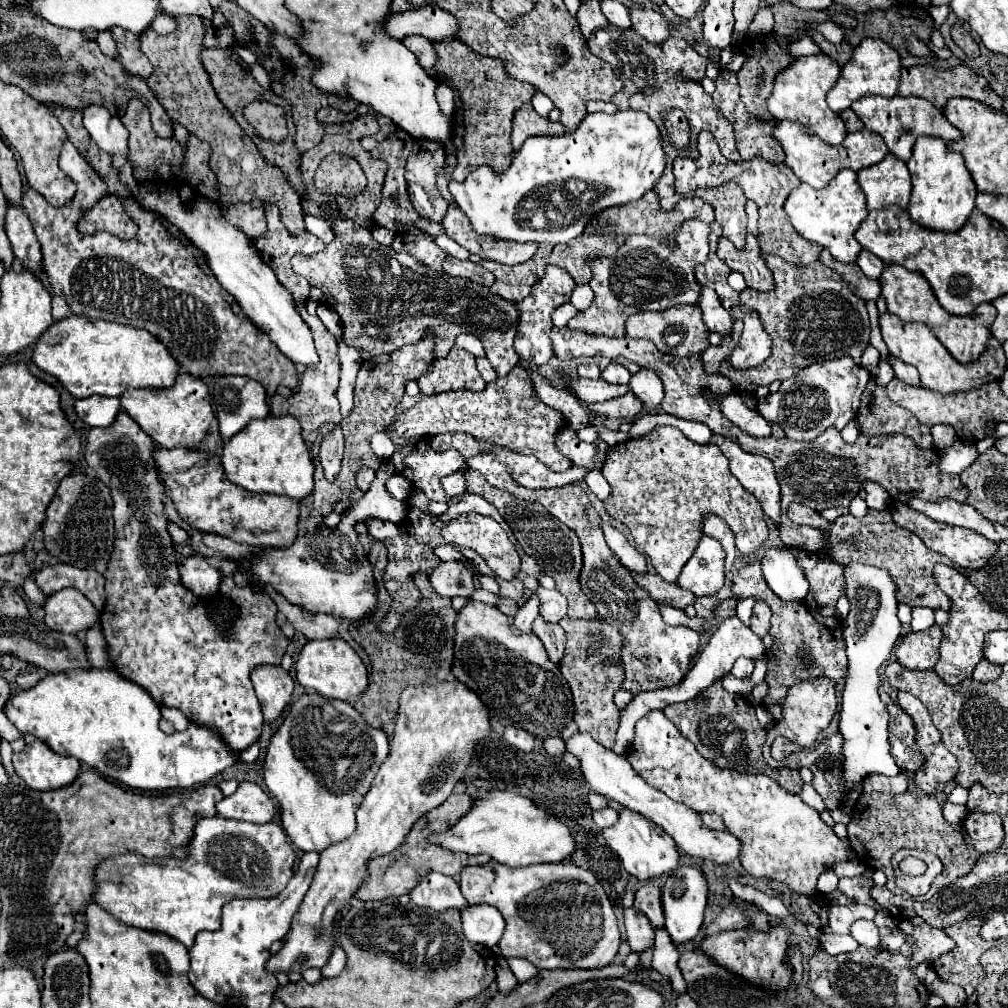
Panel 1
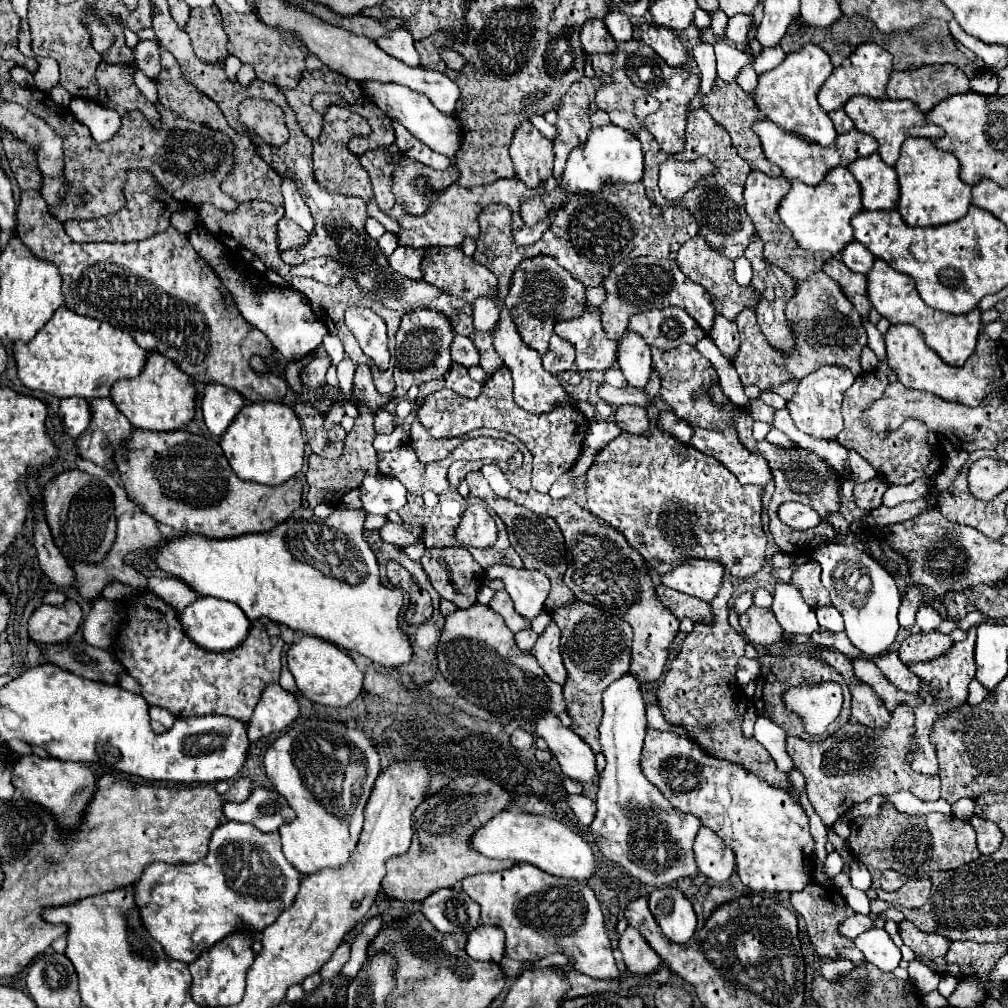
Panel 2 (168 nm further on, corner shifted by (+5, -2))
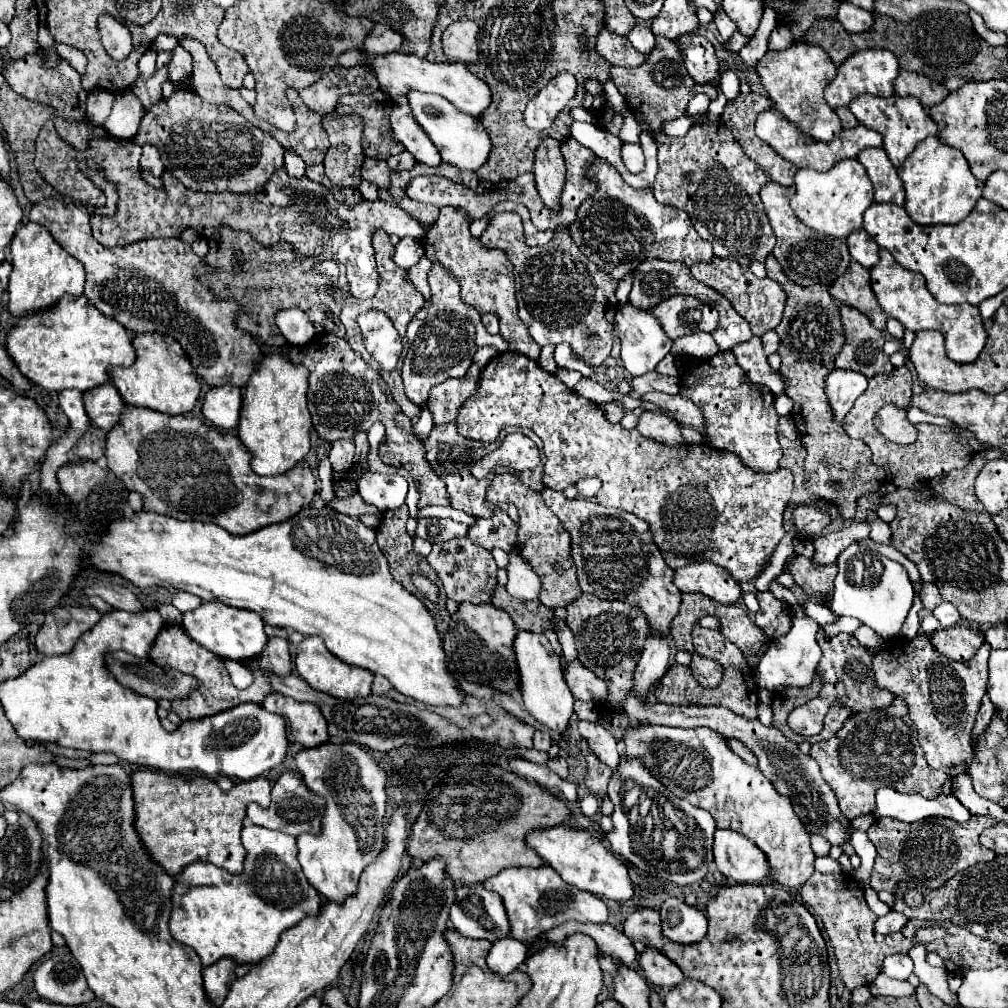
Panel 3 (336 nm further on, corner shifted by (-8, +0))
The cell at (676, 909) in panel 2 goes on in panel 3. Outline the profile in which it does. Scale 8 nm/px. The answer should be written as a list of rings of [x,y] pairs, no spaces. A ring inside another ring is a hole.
[[[667,898],[661,906],[661,928],[671,942],[695,944],[707,934],[707,918],[683,900]]]

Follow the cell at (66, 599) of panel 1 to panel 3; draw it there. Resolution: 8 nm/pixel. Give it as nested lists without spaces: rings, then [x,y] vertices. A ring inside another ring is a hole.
[[[59,606],[53,608],[35,636],[35,650],[45,656],[69,654],[79,636],[99,622],[101,614],[95,608]]]

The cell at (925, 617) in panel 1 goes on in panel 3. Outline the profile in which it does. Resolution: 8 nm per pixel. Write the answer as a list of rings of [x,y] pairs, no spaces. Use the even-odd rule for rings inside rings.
[[[943,602],[941,606],[937,606],[937,608],[933,610],[933,616],[941,622],[941,626],[943,626],[943,628],[955,626],[955,624],[961,620],[959,610],[957,610],[953,604],[947,604],[947,602]]]

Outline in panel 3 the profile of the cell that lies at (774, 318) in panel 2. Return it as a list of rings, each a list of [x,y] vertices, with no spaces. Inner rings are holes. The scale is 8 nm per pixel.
[[[769,254],[767,262],[767,276],[781,284],[787,294],[783,320],[775,328],[777,336],[781,338],[779,356],[781,356],[781,374],[787,382],[785,394],[793,400],[791,418],[803,438],[803,446],[807,450],[805,458],[805,488],[811,494],[811,502],[817,500],[833,500],[841,518],[851,520],[857,510],[857,500],[875,492],[885,482],[885,470],[875,466],[871,460],[871,450],[863,440],[853,440],[847,432],[831,418],[831,406],[827,406],[825,396],[825,378],[835,368],[835,354],[843,348],[845,342],[845,328],[841,322],[839,306],[835,298],[829,294],[827,286],[799,286],[791,282],[779,262]],[[831,480],[839,480],[845,484],[843,494],[831,492],[827,486]]]

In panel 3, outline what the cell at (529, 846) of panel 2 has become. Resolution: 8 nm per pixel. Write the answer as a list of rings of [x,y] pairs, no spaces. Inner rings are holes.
[[[569,826],[535,830],[527,836],[527,846],[535,848],[537,854],[563,878],[563,882],[579,890],[591,892],[599,898],[617,900],[617,902],[633,898],[633,884],[631,884],[627,866],[615,854],[611,854],[599,838],[595,838],[589,832],[575,830]]]

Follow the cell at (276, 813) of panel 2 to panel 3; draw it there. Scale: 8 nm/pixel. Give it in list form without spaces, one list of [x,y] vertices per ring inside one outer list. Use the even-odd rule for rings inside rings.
[[[283,772],[277,782],[273,784],[273,792],[271,792],[273,800],[269,808],[261,808],[257,804],[247,806],[247,818],[253,824],[259,824],[263,828],[269,830],[279,830],[291,836],[299,836],[299,834],[319,834],[321,830],[321,820],[323,820],[323,798],[319,798],[317,794],[311,794],[311,790],[305,788],[305,782],[301,778],[299,772]]]

